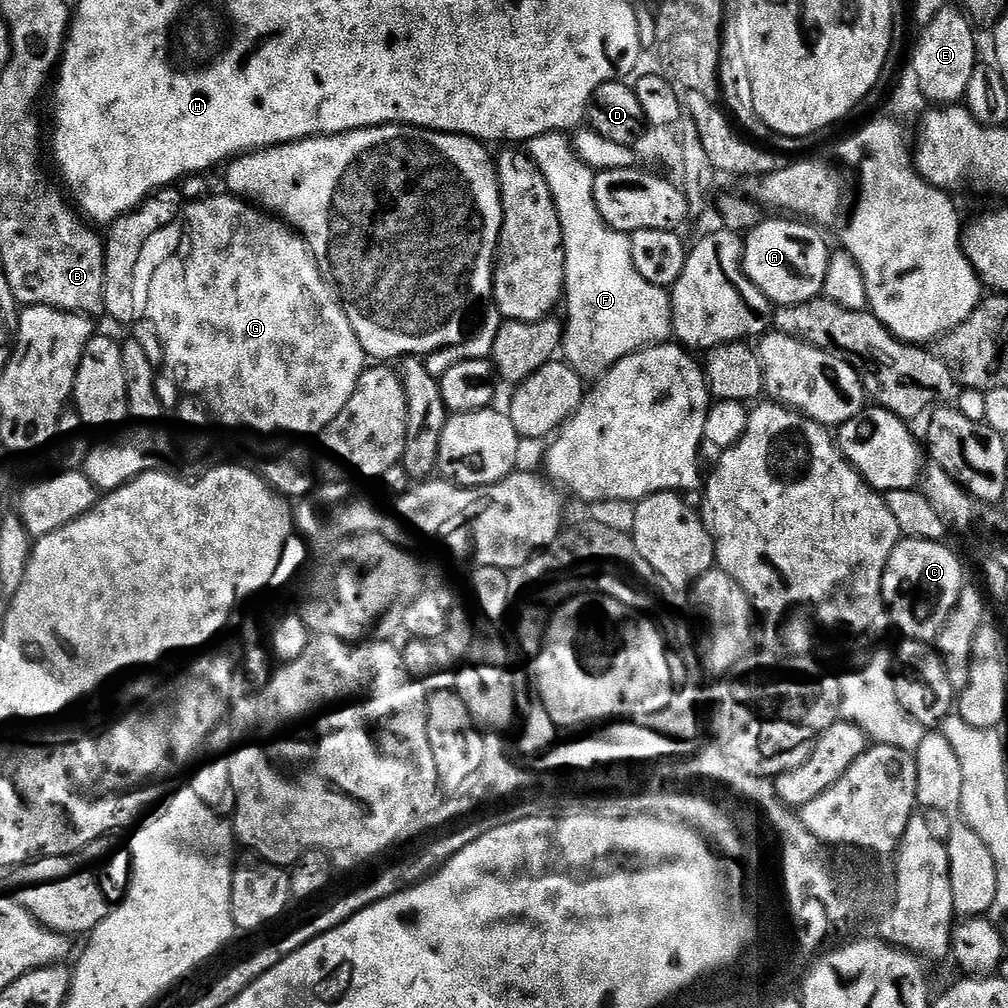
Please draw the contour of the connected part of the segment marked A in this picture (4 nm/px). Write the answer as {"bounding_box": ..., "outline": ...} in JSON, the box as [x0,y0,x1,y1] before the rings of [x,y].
{"bounding_box":[744,218,830,308],"outline":[[[796,218],[761,219],[744,241],[744,273],[773,305],[785,308],[817,299],[824,291],[830,247],[819,227]]]}

